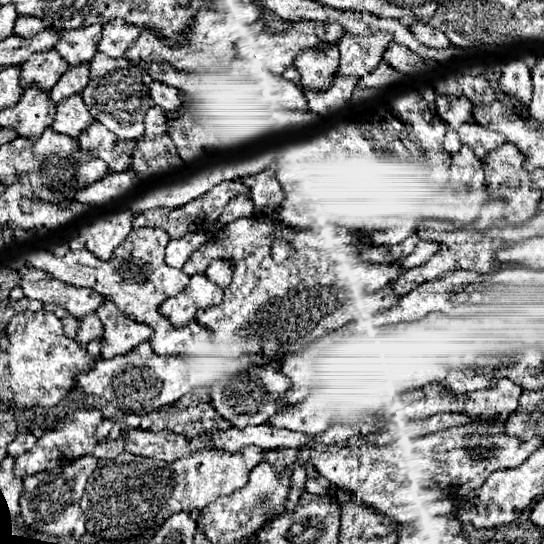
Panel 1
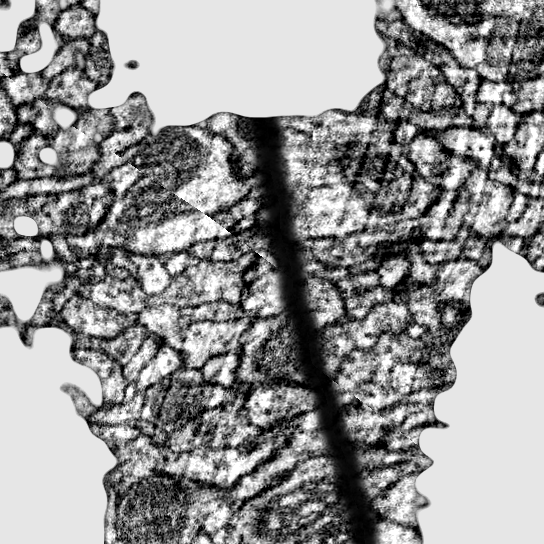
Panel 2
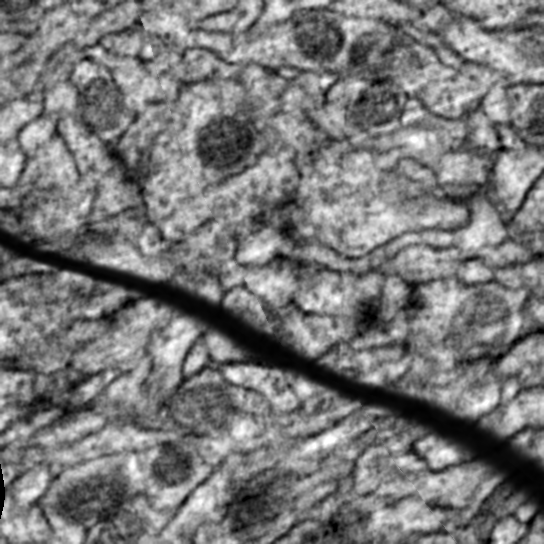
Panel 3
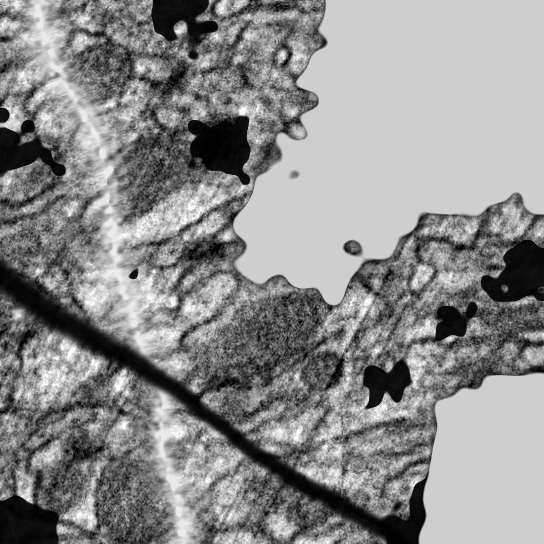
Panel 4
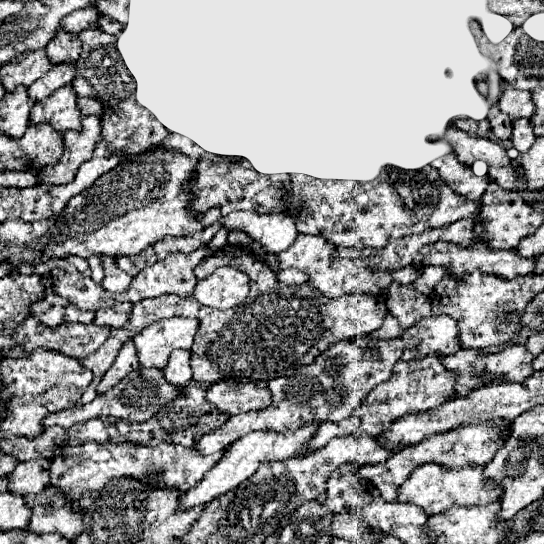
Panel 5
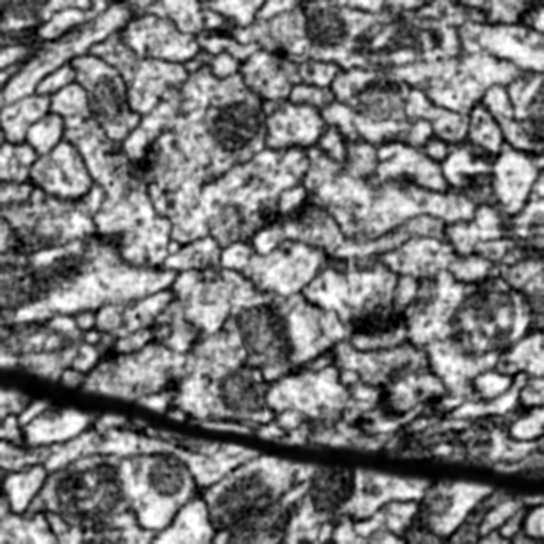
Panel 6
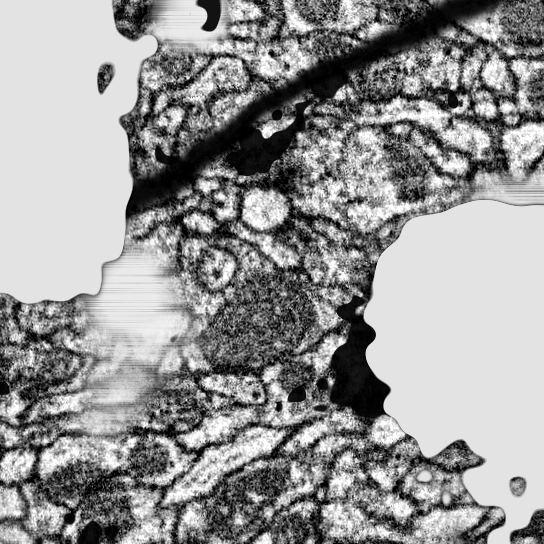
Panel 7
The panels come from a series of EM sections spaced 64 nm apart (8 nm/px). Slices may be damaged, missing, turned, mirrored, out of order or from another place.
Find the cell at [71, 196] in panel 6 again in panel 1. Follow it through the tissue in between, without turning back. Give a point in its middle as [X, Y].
[72, 119]

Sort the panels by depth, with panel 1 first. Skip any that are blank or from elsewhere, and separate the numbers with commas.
1, 4, 2, 5, 7, 3, 6

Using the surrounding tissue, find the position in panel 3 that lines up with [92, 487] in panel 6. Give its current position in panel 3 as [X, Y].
[96, 488]

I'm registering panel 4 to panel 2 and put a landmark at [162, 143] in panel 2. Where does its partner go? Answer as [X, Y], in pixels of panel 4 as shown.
[128, 166]

